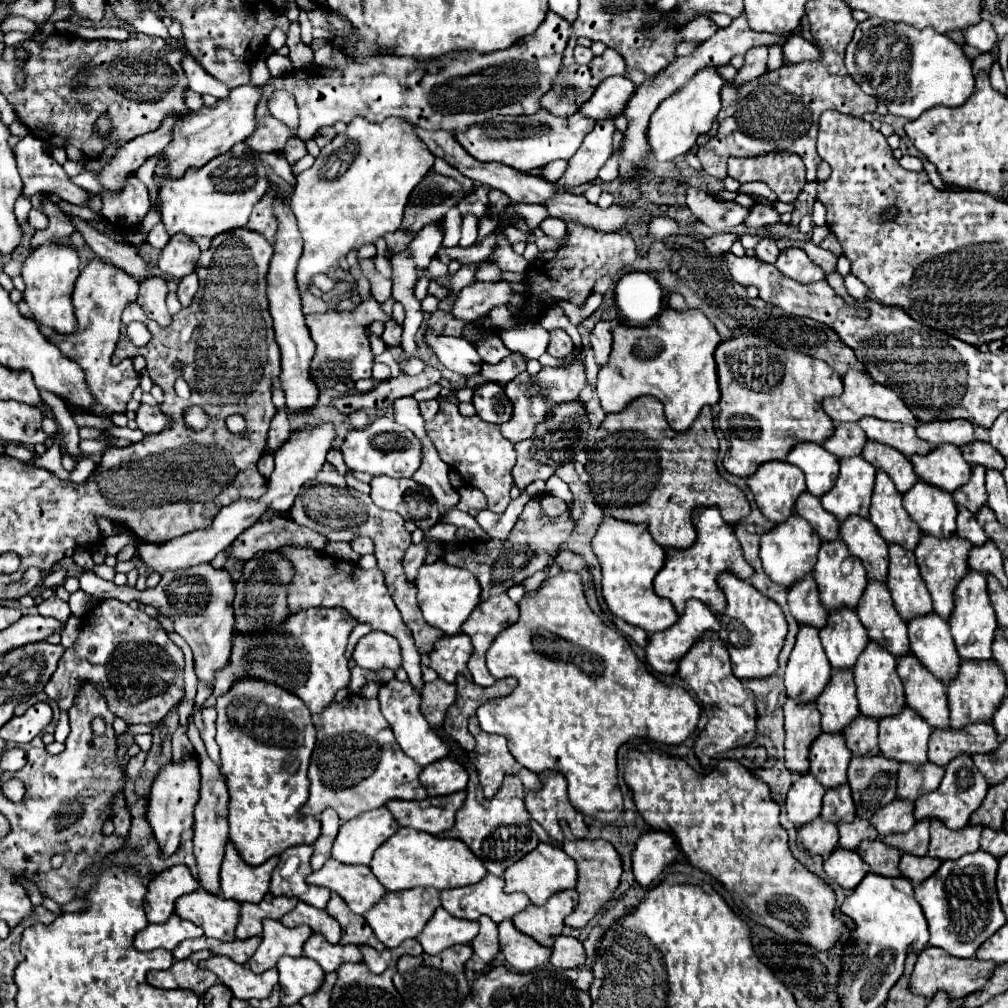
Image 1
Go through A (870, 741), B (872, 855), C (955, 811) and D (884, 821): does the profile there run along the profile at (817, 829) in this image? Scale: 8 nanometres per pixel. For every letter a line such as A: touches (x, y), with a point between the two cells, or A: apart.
A: apart
B: apart
C: apart
D: apart

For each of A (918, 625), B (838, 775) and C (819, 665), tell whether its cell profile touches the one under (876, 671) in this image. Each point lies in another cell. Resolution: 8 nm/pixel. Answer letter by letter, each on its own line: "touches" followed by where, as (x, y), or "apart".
A: apart
B: apart
C: apart

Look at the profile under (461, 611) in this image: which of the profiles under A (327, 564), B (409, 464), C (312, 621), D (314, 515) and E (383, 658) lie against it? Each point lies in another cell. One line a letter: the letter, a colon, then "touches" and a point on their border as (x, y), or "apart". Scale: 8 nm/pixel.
A: apart
B: apart
C: apart
D: touches (421, 611)
E: apart

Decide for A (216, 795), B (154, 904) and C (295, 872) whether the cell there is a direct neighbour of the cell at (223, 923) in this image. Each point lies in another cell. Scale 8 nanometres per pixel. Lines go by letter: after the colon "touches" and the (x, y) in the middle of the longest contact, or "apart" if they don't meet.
A: touches (208, 891)
B: touches (181, 896)
C: apart

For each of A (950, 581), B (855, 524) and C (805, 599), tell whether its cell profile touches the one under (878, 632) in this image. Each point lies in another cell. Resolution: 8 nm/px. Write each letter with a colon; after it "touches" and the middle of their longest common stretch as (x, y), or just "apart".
A: apart
B: touches (876, 579)
C: apart

